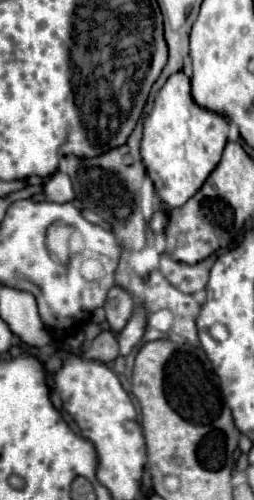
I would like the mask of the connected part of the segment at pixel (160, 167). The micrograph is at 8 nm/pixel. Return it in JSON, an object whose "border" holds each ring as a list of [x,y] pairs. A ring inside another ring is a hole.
{"border":[[[184,72],[172,74],[156,96],[154,108],[144,120],[142,162],[154,182],[160,200],[168,208],[182,206],[204,184],[218,166],[228,142],[228,120],[206,108],[200,108],[190,96],[190,80]]]}

